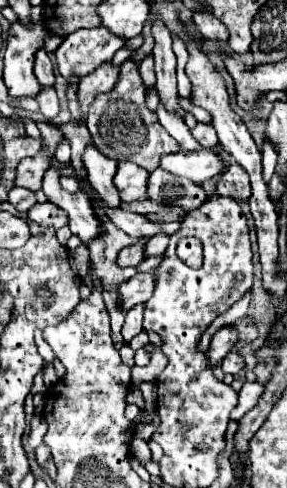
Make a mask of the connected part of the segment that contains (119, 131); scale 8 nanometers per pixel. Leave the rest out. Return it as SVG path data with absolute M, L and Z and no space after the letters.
M127 59L121 65L119 79L127 79L131 83L129 91L119 93L117 89L113 89L113 91L97 97L97 101L93 101L93 105L89 107L87 129L91 131L93 145L97 149L101 149L103 155L107 155L115 161L133 161L133 163L141 165L143 169L153 171L159 167L159 157L163 153L177 153L177 151L181 151L181 147L163 129L157 115L153 111L149 111L147 103L145 103L145 85L139 75L137 63L133 59Z

